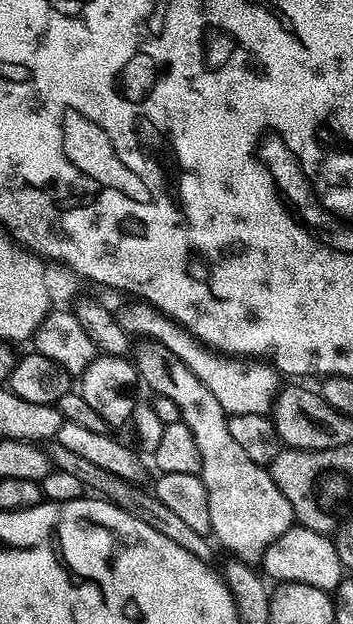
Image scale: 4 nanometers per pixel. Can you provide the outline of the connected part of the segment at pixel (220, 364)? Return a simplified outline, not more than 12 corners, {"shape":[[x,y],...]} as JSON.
{"shape":[[156,305],[114,310],[128,335],[169,347],[228,415],[272,412],[281,374],[199,341]]}

